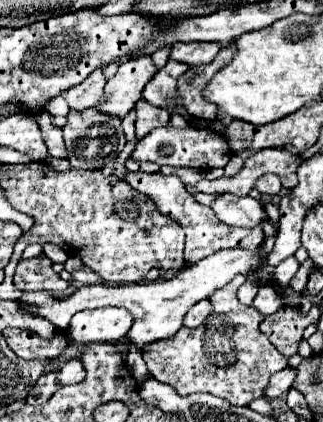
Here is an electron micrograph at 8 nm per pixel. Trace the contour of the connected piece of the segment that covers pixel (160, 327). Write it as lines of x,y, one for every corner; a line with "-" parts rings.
260,247
258,255
252,255
250,251
242,249
226,249
210,255
208,259
202,259
180,273
176,273
168,281
154,281
154,283
137,283
126,286
104,287
104,285
92,285
92,287
80,287
69,297
54,299
51,294
44,291
26,292
20,299
22,311
30,315
38,315
42,319
48,319
54,327
67,330
70,320
75,313
82,309
98,309
98,307
125,307
130,313
134,313
135,323
126,335
128,343
142,349
146,343
154,343
158,339
172,337
180,327
186,311
200,299
210,297
216,289
230,283
236,275
248,275
252,271
258,271
266,265
268,253

